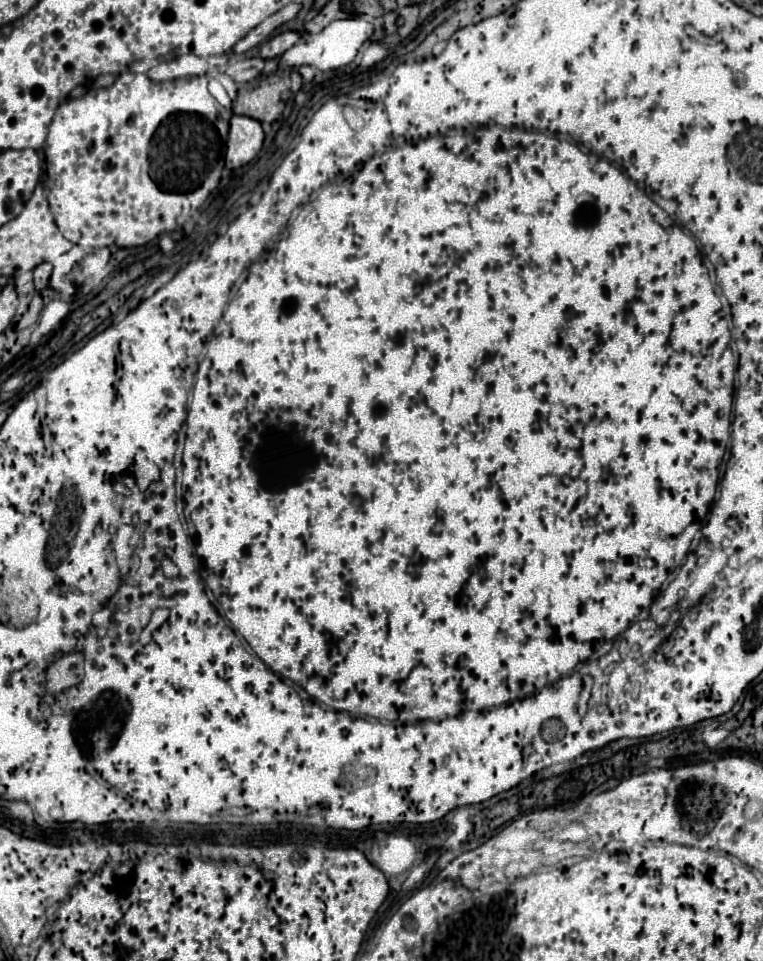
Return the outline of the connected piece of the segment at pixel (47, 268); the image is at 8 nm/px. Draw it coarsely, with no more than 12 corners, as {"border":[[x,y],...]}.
{"border":[[43,262],[33,270],[37,290],[48,286],[52,264]]}

